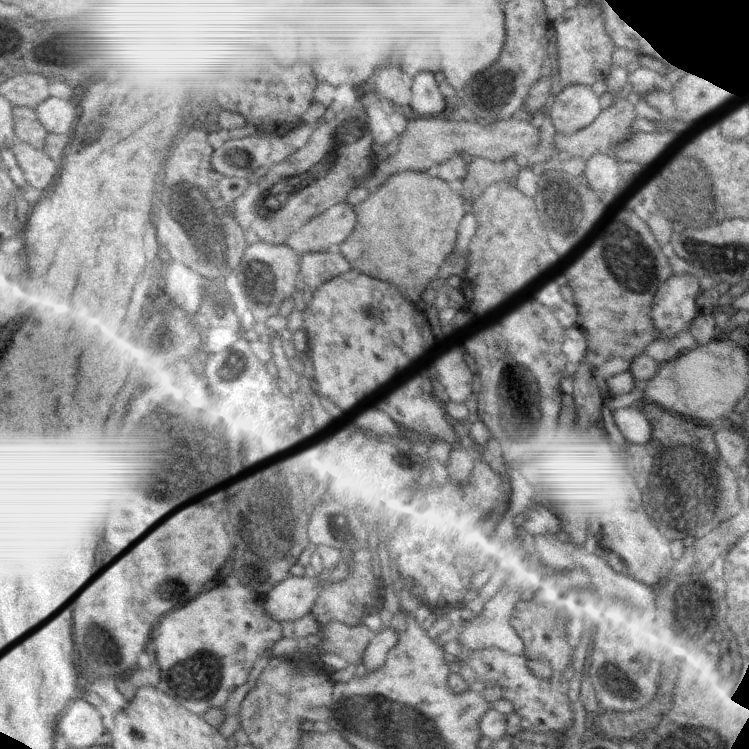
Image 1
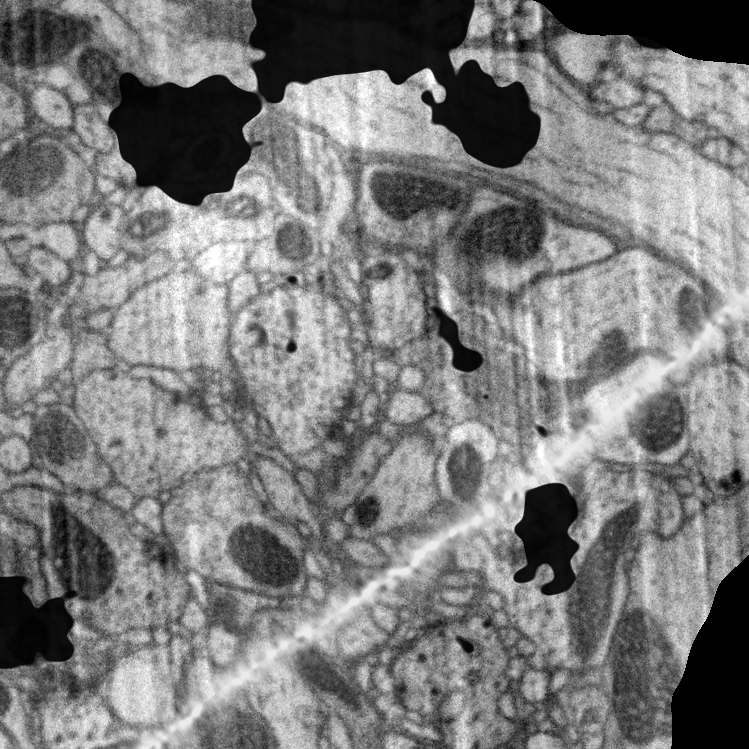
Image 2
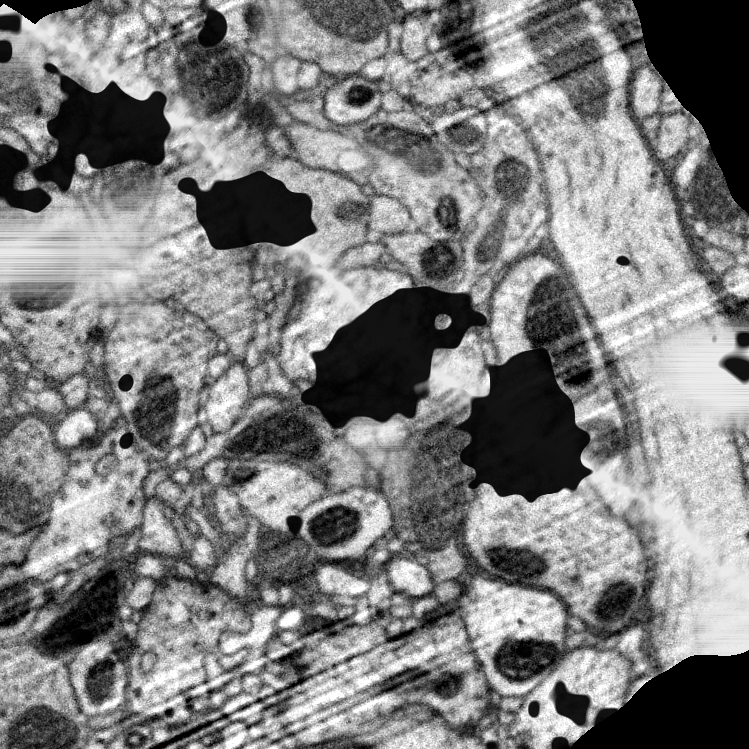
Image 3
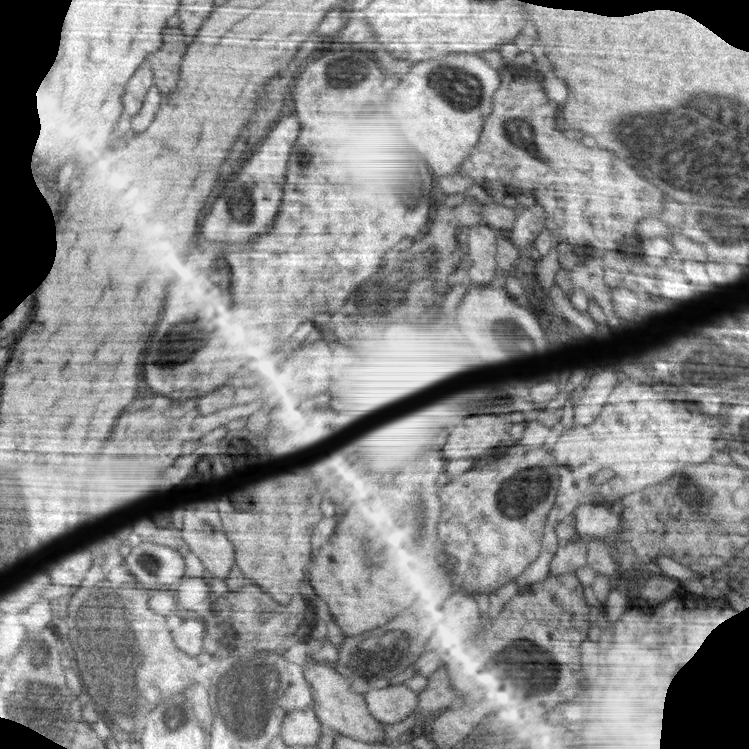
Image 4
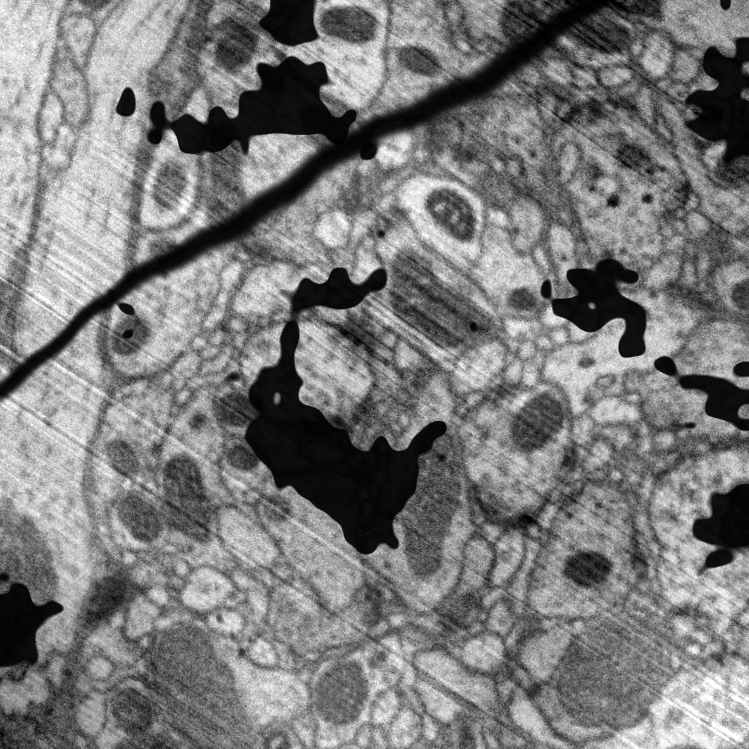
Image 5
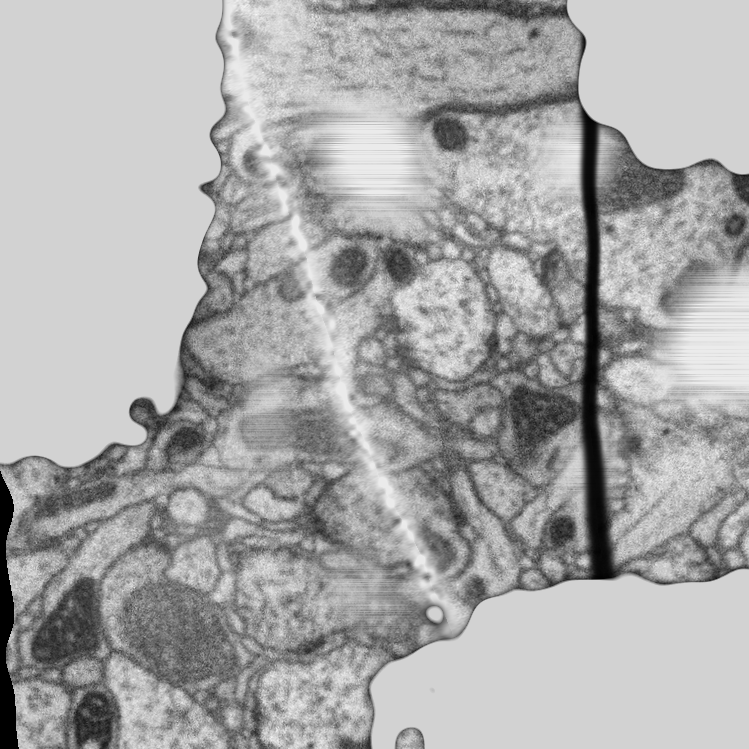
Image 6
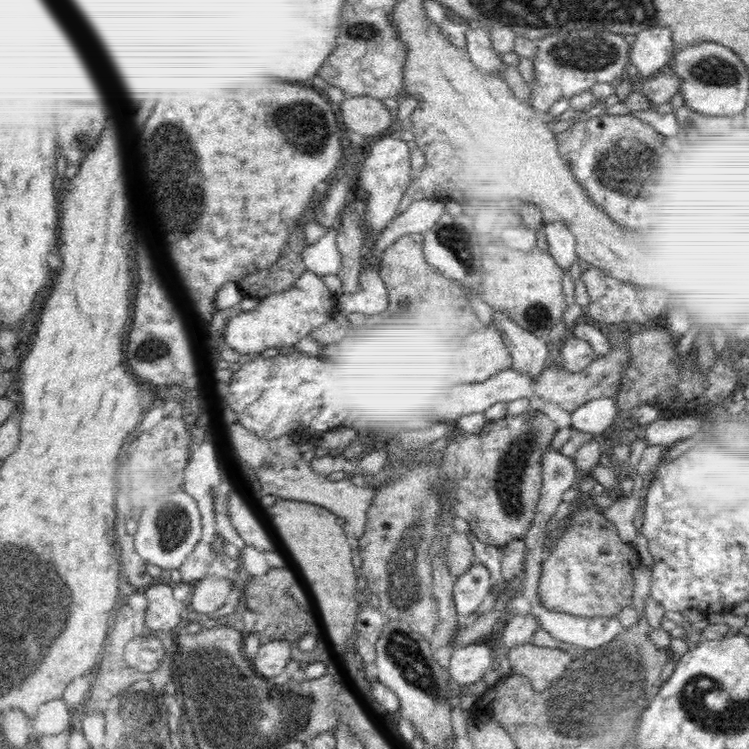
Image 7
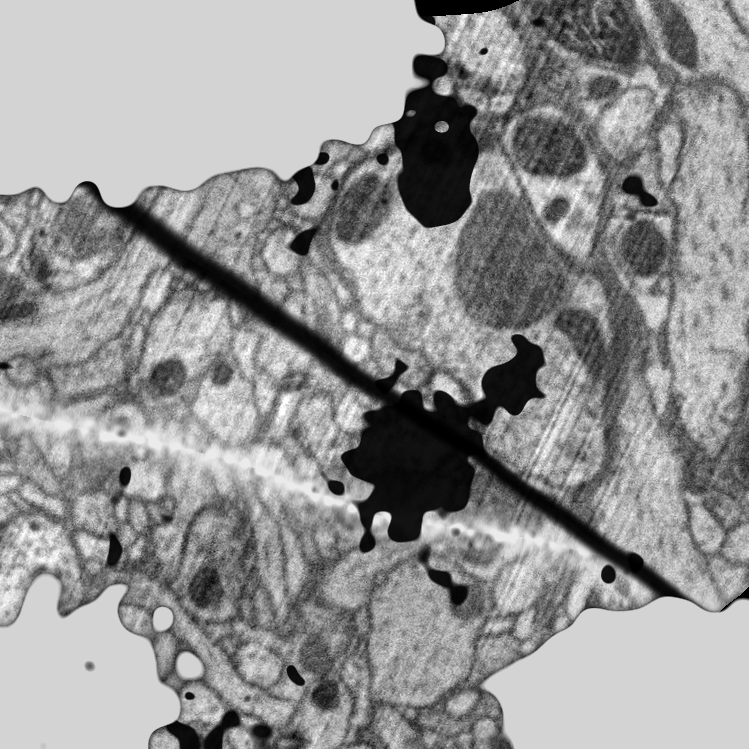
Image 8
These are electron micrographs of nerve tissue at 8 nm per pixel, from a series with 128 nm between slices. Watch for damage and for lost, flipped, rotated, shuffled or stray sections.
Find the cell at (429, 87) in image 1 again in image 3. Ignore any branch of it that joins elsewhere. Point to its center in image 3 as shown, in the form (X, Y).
(284, 71)

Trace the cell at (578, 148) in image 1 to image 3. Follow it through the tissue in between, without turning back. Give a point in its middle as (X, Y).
(1, 72)

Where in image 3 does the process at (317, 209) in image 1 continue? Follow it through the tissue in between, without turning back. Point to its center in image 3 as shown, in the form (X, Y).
(412, 164)

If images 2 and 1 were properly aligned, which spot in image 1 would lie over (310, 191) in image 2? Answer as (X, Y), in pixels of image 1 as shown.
(210, 260)

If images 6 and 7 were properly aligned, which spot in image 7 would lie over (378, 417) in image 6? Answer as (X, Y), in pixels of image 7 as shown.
(383, 471)

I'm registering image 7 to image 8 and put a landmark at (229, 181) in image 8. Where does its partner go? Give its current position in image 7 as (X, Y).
(445, 83)

